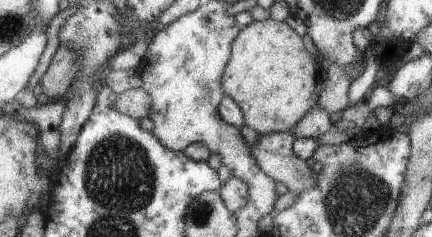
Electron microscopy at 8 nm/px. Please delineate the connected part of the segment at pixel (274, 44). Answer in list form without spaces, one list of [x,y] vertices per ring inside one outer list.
[[[270,18],[261,22],[255,21],[242,29],[240,36],[237,36],[237,39],[233,42],[232,58],[229,60],[227,68],[224,71],[224,92],[239,104],[245,118],[246,126],[257,134],[263,135],[291,131],[293,128],[297,127],[297,124],[300,124],[300,121],[318,104],[323,90],[325,90],[325,74],[324,70],[321,68],[320,60],[313,56],[313,52],[307,48],[307,44],[305,44],[305,40],[303,40],[302,36],[297,34],[287,22],[275,21]]]

